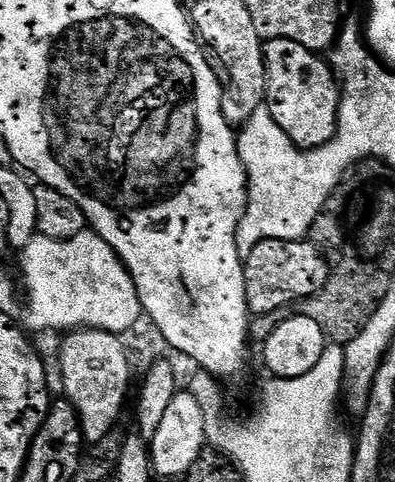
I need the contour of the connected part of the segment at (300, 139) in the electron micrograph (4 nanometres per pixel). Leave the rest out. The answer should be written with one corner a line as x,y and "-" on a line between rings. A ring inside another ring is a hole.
276,38
263,43
262,53
266,59
266,99
265,107
270,109
272,118
284,134
300,149
318,148
334,136
338,128
338,97
340,89
334,69
321,55
309,52
300,42
288,38

